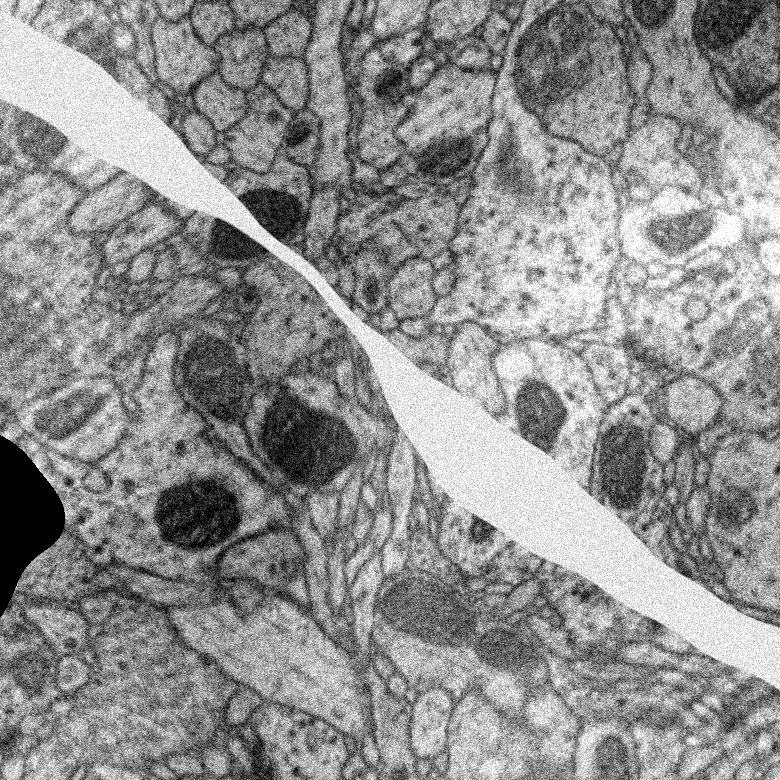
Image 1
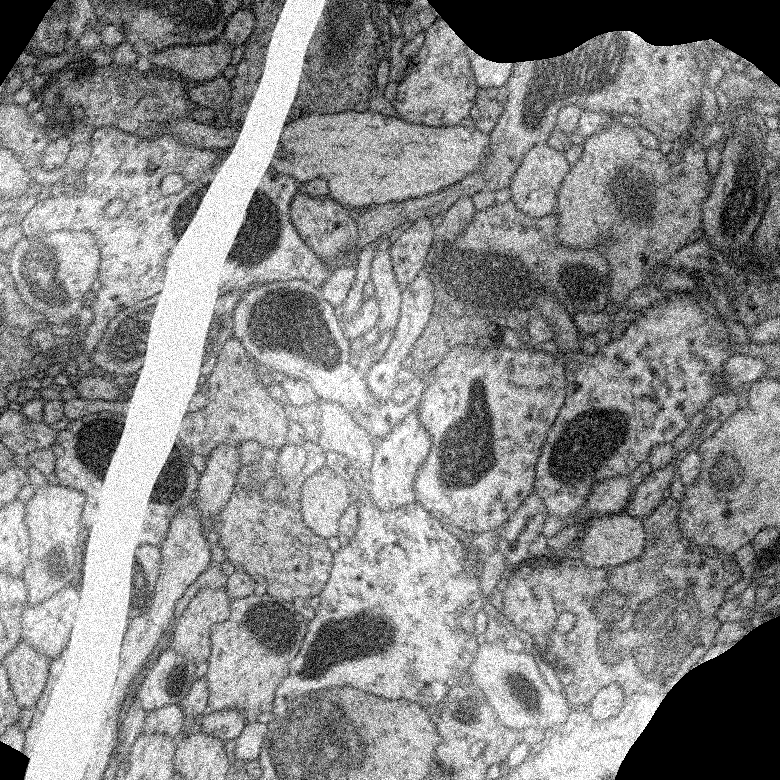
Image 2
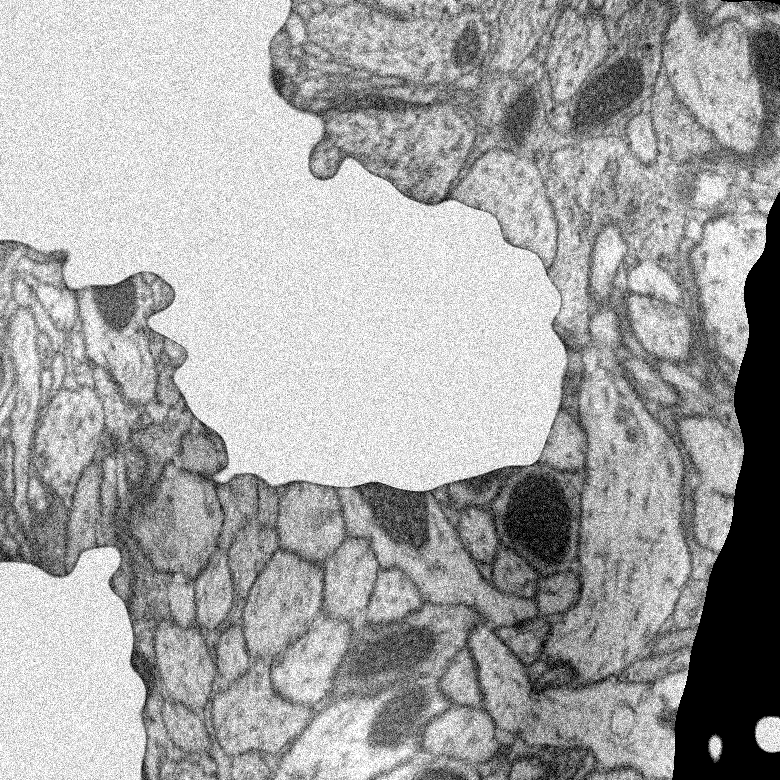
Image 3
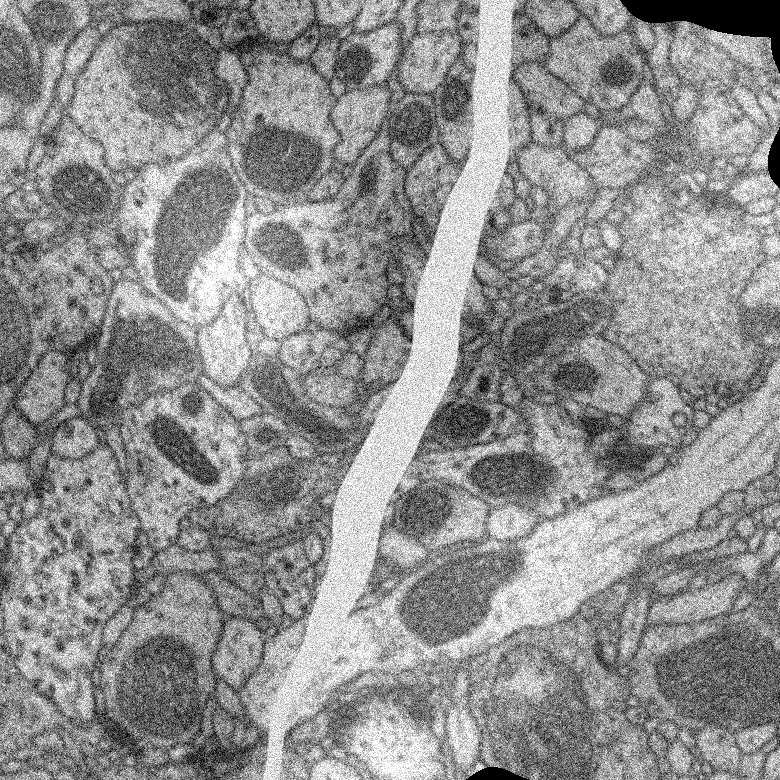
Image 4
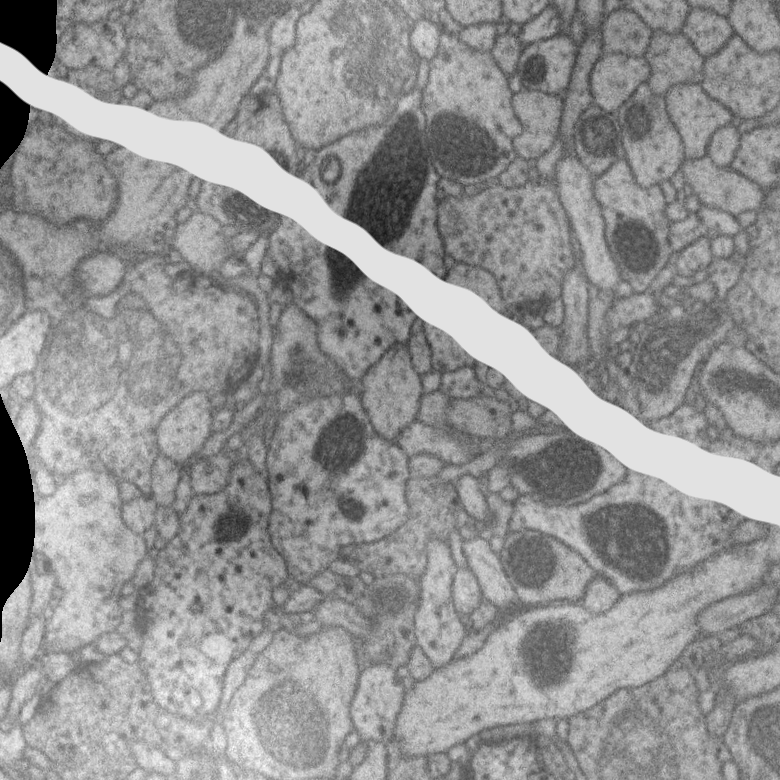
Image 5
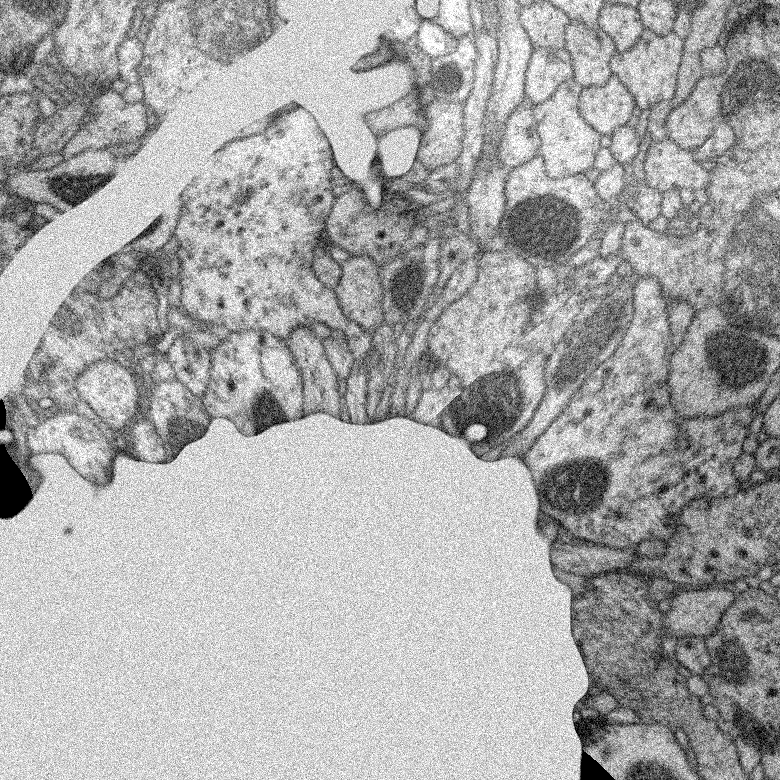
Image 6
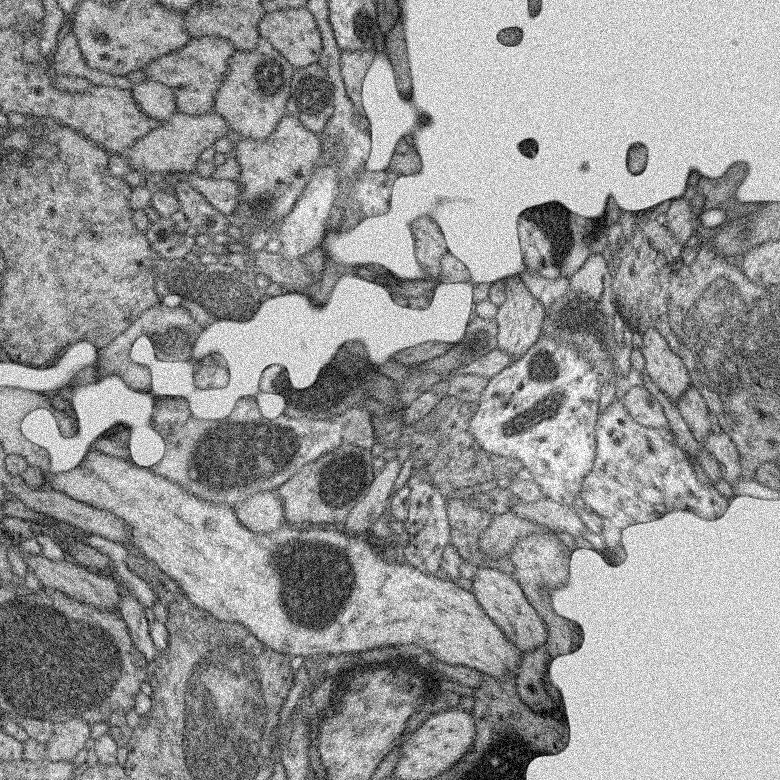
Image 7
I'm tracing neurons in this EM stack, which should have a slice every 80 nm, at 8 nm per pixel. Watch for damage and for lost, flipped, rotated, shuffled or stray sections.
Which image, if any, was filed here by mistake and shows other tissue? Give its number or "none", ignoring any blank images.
3

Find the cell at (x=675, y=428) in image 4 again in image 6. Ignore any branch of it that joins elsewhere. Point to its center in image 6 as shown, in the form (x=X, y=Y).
(x=603, y=474)

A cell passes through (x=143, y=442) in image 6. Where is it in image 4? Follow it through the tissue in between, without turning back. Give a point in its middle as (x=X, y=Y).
(x=74, y=439)

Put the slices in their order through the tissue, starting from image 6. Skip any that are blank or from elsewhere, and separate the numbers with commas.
6, 1, 2, 5, 7, 4

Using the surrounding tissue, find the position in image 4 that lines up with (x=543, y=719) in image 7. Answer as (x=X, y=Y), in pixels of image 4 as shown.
(x=237, y=757)

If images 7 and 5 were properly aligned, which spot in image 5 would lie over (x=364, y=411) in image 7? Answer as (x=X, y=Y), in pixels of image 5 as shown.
(x=519, y=493)

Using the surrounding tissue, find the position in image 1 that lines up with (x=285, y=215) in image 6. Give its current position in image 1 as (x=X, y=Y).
(x=499, y=226)

